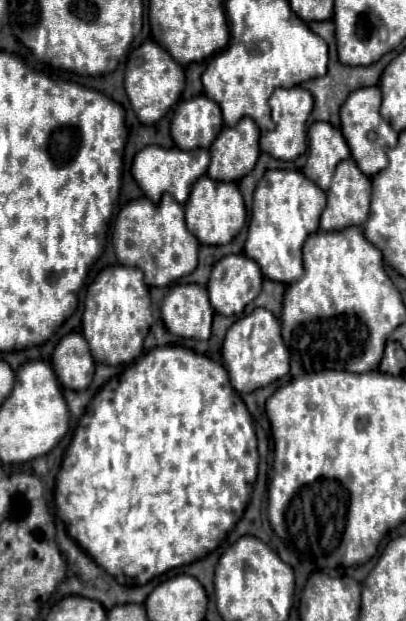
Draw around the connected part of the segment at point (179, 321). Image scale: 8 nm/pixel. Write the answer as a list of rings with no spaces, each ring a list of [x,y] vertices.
[[[177,284],[161,306],[161,318],[167,330],[181,338],[207,340],[211,336],[213,314],[207,290],[199,284]]]

